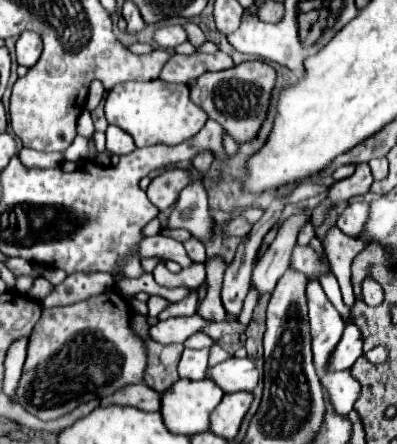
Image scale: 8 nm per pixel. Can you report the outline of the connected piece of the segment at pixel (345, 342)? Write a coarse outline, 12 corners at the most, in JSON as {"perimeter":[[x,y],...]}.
{"perimeter":[[348,322],[328,372],[348,370],[362,354],[362,334]]}

